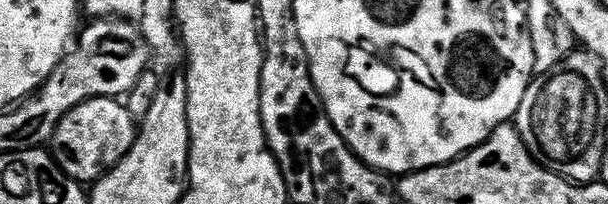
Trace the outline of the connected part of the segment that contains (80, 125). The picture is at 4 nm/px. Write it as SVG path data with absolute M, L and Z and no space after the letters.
M93 98L82 102L61 119L49 149L55 163L71 179L84 185L98 182L123 159L138 135L137 121L119 99Z

